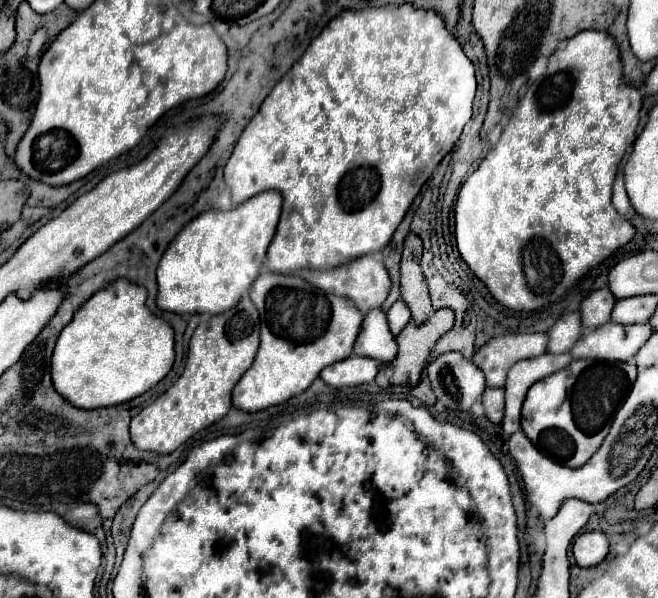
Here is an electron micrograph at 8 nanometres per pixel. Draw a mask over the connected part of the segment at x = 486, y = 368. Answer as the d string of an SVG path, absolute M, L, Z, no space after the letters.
M545 333L497 335L475 351L471 361L485 373L489 387L503 387L507 371L521 359L545 353Z

